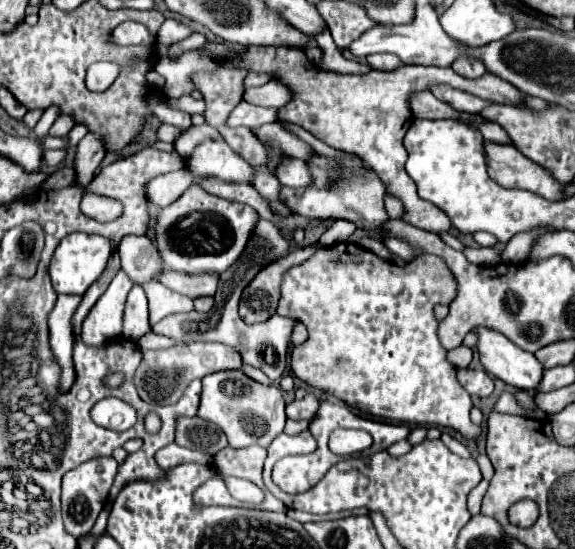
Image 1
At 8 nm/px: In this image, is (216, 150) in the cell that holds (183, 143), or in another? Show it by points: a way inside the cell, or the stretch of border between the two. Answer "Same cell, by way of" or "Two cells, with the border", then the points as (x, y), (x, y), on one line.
Two cells, with the border (184, 158), (188, 157), (192, 153), (192, 150), (198, 144), (201, 144), (205, 139), (211, 138), (222, 140)

